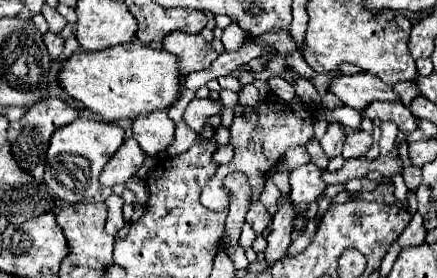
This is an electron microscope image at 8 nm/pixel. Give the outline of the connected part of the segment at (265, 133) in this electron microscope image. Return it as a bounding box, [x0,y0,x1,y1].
[202,94,314,210]

